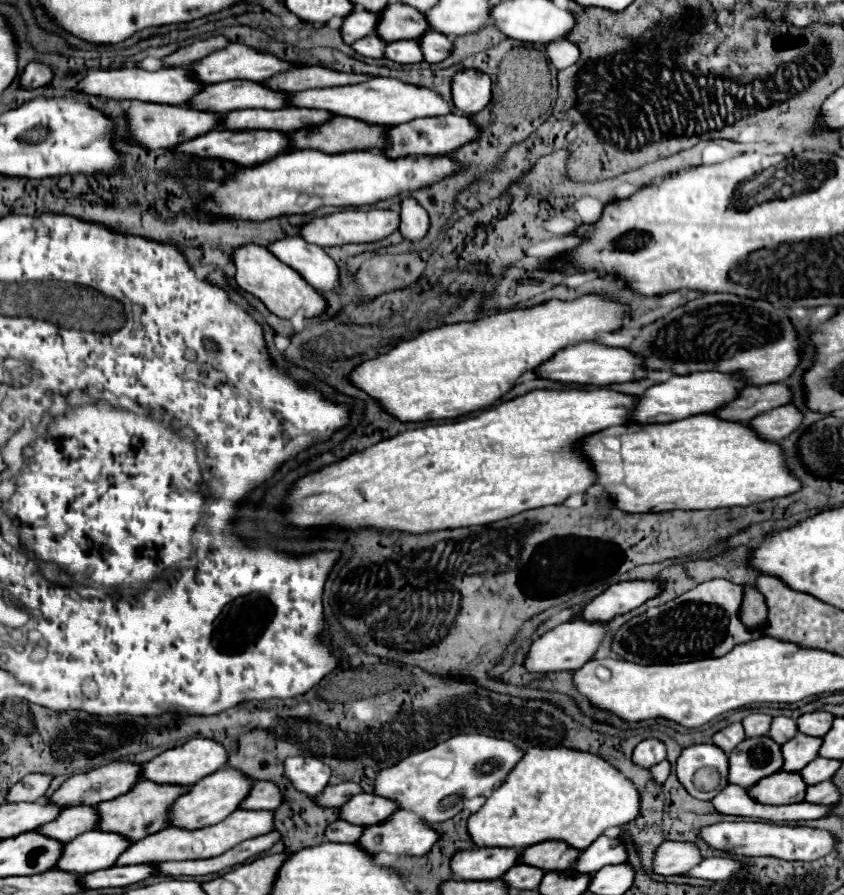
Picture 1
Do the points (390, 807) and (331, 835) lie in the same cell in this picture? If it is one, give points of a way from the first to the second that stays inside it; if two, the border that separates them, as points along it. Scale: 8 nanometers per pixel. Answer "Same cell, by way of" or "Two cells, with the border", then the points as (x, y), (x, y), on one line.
Two cells, with the border (340, 820), (347, 821), (349, 824), (363, 825), (365, 828)

